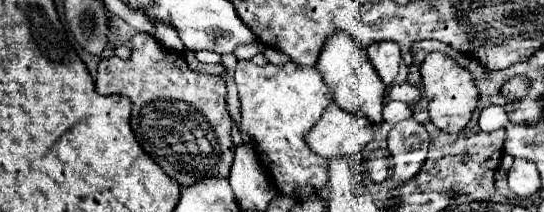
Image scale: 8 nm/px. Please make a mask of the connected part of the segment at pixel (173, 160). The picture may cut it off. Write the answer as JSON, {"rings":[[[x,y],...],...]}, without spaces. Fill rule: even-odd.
{"rings":[[[139,33],[131,39],[133,43],[133,49],[131,49],[131,57],[129,59],[119,59],[119,57],[107,57],[99,63],[99,73],[97,73],[97,93],[101,95],[113,95],[113,93],[119,93],[119,95],[127,95],[133,103],[133,113],[131,113],[131,129],[139,141],[139,145],[143,147],[143,151],[167,173],[171,175],[173,179],[179,181],[179,185],[193,185],[201,179],[207,179],[207,177],[229,177],[229,169],[231,169],[231,163],[233,163],[233,155],[235,155],[235,147],[233,147],[233,141],[231,141],[231,129],[233,129],[233,119],[229,117],[227,113],[227,87],[225,87],[225,79],[221,77],[215,77],[215,75],[205,75],[205,73],[197,73],[193,69],[189,69],[185,57],[179,53],[179,51],[173,51],[173,49],[167,49],[163,47],[155,37],[147,35],[147,33]]]}

